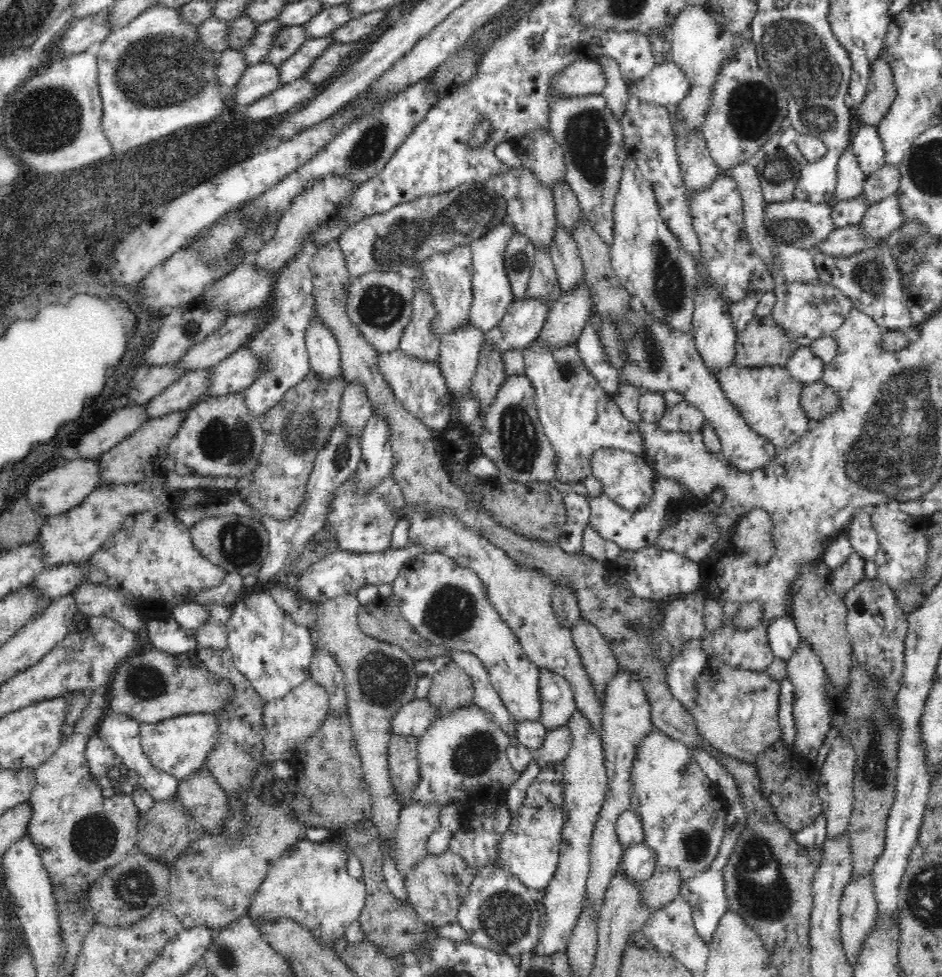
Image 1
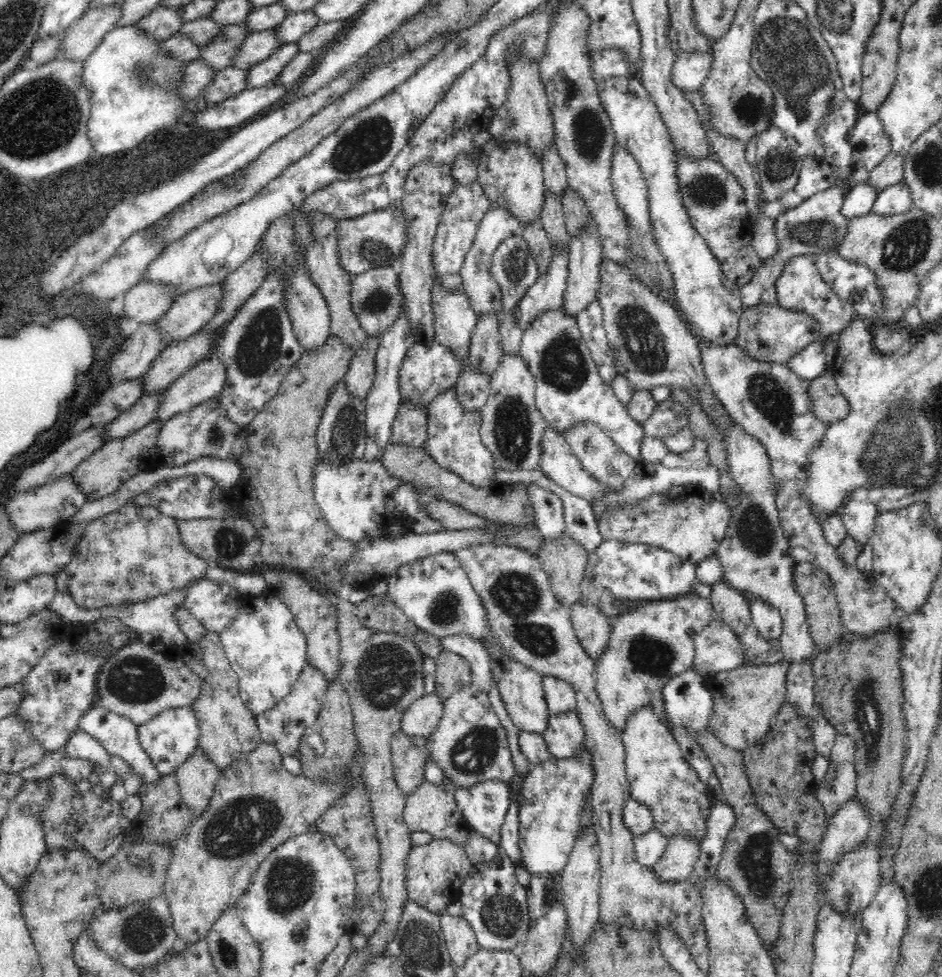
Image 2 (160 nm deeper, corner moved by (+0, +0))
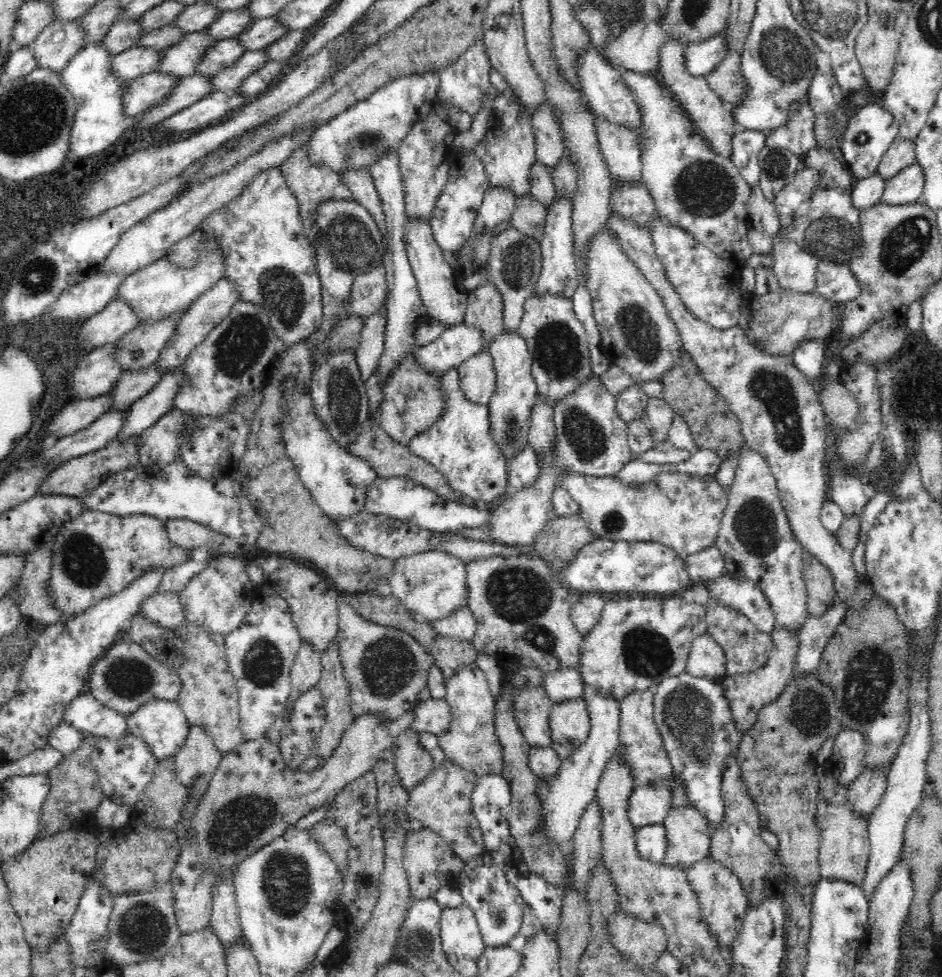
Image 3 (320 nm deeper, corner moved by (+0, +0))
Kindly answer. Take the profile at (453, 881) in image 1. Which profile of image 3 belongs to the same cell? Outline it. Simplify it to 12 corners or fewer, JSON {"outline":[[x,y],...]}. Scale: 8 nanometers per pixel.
{"outline":[[429,828],[408,831],[413,899],[457,887],[465,862]]}

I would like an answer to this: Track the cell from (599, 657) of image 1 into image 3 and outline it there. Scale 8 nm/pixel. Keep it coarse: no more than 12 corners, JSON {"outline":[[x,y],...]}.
{"outline":[[575,592],[571,619],[584,636],[600,620],[599,593]]}

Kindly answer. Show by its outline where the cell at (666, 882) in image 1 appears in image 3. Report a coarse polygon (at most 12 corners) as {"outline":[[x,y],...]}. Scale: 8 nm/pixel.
{"outline":[[694,805],[664,819],[663,863],[684,869],[710,856],[708,819]]}

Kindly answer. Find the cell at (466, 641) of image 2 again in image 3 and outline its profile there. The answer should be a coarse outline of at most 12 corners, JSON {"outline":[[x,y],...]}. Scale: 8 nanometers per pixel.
{"outline":[[468,605],[431,625],[473,644],[477,622]]}

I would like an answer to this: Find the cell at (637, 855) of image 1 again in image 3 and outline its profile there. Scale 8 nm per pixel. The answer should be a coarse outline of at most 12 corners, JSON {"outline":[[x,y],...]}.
{"outline":[[664,823],[637,827],[635,839],[644,861],[663,862]]}

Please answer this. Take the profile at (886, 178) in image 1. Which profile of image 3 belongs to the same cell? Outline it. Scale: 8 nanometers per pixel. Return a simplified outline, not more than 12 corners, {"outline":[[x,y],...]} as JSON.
{"outline":[[898,137],[878,175],[888,180],[916,162],[915,141]]}

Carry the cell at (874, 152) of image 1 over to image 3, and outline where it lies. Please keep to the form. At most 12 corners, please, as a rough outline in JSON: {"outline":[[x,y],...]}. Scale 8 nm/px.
{"outline":[[880,101],[860,107],[841,143],[846,168],[862,180],[898,138]]}

